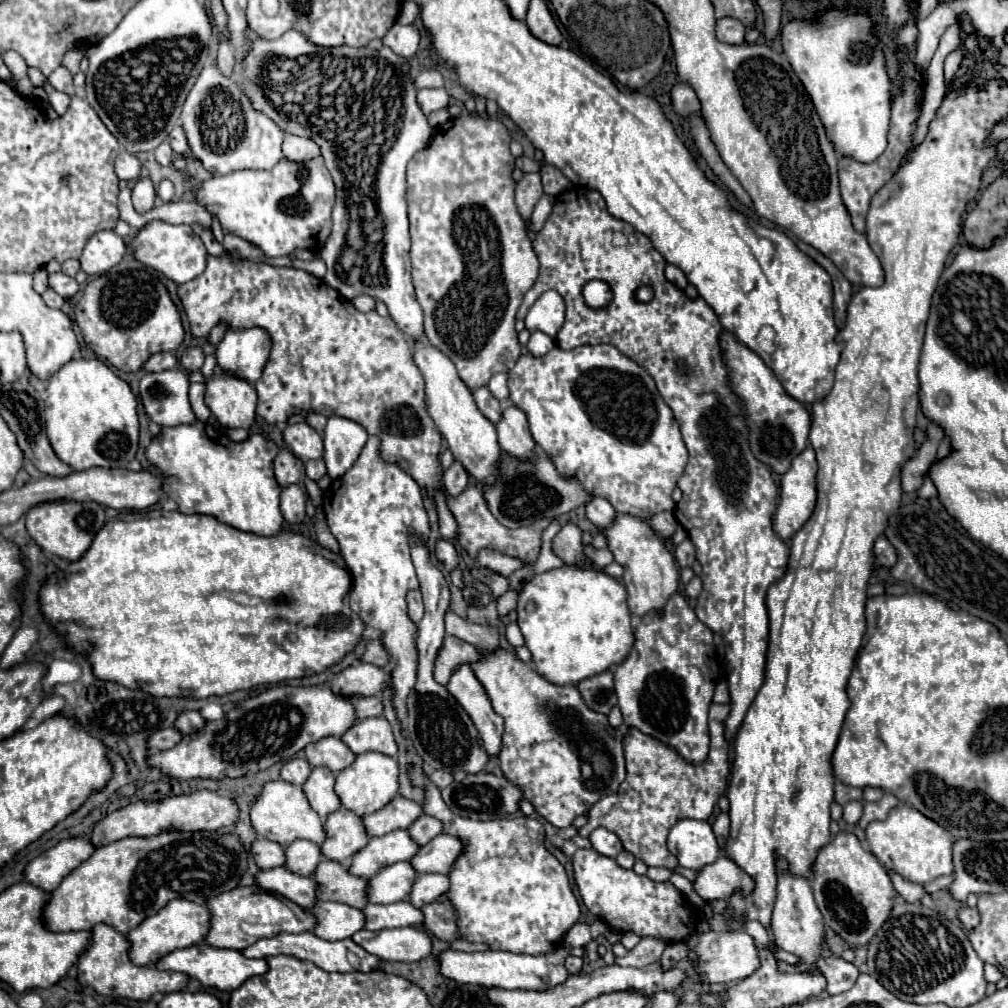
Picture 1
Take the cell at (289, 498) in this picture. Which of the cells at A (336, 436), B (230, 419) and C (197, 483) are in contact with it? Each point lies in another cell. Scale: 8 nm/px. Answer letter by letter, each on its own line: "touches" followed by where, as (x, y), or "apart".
A: apart
B: apart
C: touches (279, 505)

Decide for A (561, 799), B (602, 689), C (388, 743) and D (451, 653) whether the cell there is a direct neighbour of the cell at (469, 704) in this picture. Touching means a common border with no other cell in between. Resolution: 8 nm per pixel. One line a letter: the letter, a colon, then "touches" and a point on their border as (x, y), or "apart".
A: touches (491, 706)
B: apart
C: apart
D: touches (453, 671)

